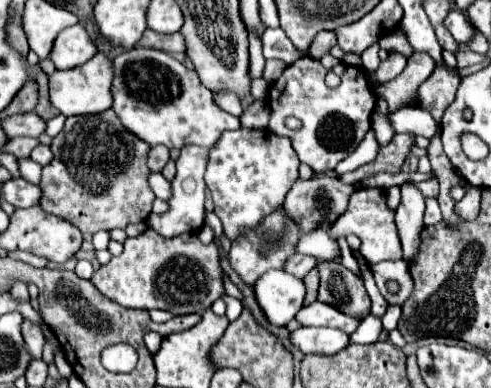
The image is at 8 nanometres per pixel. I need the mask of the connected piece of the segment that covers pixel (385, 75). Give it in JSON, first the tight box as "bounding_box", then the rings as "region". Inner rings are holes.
{"bounding_box":[375,52,407,84],"region":[[[397,52],[389,54],[389,58],[387,58],[387,60],[383,60],[383,62],[379,64],[377,72],[375,72],[375,74],[377,74],[377,80],[379,80],[381,84],[385,84],[385,82],[389,82],[389,80],[397,78],[397,76],[403,72],[405,62],[407,62],[407,58],[405,58],[405,56],[401,56],[401,54],[397,54]]]}

